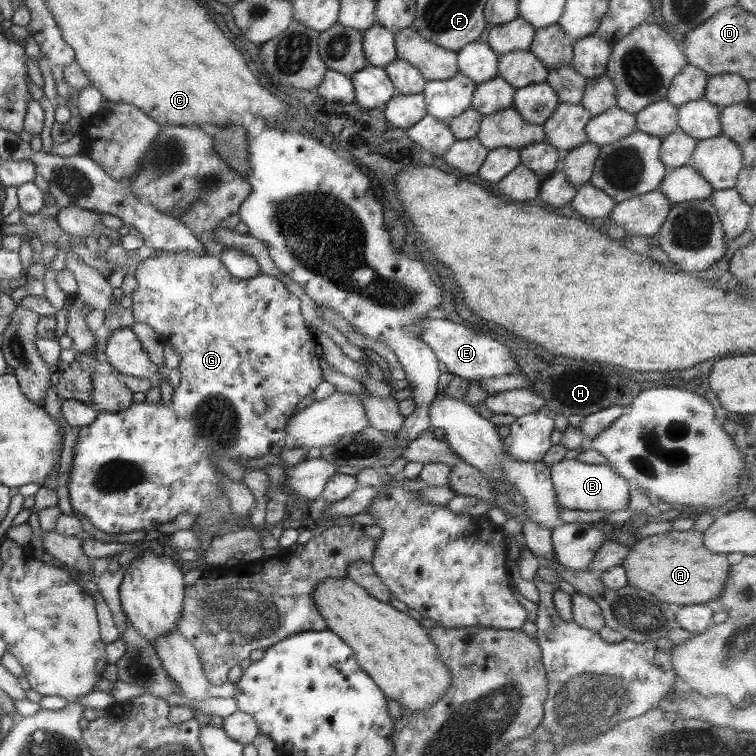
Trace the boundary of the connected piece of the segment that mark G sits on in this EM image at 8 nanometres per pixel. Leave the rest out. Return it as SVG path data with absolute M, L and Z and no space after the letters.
M166 250L155 251L155 255L137 262L135 266L135 280L137 288L134 288L131 295L131 306L128 309L131 319L150 326L154 332L155 340L168 344L174 353L179 356L176 371L179 375L178 387L174 389L172 399L169 404L157 407L146 407L140 402L132 402L126 410L122 412L101 412L93 422L87 426L82 426L78 431L73 448L73 460L71 460L71 470L69 470L69 480L67 480L67 492L71 508L82 514L91 522L93 528L97 528L105 534L117 534L131 532L135 530L148 531L149 529L159 529L169 526L170 522L179 514L187 512L193 518L198 517L207 509L217 509L220 517L226 516L229 511L229 502L223 491L219 487L219 477L223 474L213 466L207 455L215 454L223 460L241 458L244 461L253 460L264 454L272 454L274 457L288 446L286 432L287 418L293 415L295 406L299 400L313 392L317 384L323 382L323 373L320 365L320 357L315 354L315 345L309 333L309 326L305 324L300 313L300 300L294 293L289 292L283 283L273 276L259 274L255 278L241 280L229 275L222 266L220 257L210 255L198 255L190 252L171 252Z

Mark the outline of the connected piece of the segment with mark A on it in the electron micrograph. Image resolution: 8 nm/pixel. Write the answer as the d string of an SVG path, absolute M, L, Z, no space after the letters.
M665 531L646 536L628 544L627 552L620 562L624 568L626 584L651 594L669 605L685 606L703 604L717 598L727 574L727 558L723 554L711 554L701 546L701 536L697 531Z

